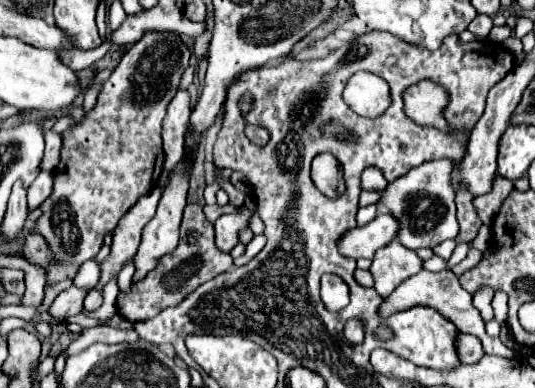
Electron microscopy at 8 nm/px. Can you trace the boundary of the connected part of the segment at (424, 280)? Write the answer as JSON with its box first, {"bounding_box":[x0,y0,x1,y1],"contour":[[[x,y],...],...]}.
{"bounding_box":[379,270,517,358],"contour":[[[421,270],[417,276],[413,276],[411,280],[405,280],[391,296],[387,296],[383,300],[383,304],[379,306],[379,316],[381,318],[389,318],[395,312],[413,308],[413,306],[431,306],[435,310],[439,310],[447,320],[451,320],[461,332],[473,334],[483,342],[485,354],[493,354],[493,356],[503,356],[503,358],[517,358],[517,354],[513,350],[509,350],[499,338],[491,338],[485,334],[485,322],[479,316],[479,310],[471,304],[471,294],[467,290],[461,288],[459,278],[451,272],[451,270],[443,270],[443,272],[429,272],[429,270]]]}

